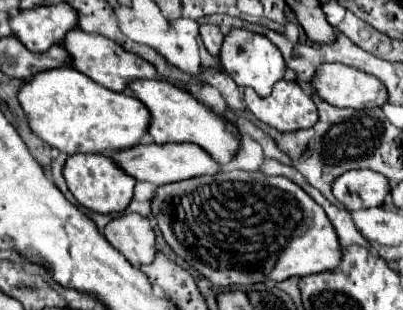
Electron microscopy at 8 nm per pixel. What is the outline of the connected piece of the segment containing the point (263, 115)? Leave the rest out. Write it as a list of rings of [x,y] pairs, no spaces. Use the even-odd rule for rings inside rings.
[[[277,81],[269,97],[261,97],[247,87],[245,105],[261,123],[281,133],[309,129],[317,123],[313,99],[295,81]]]

